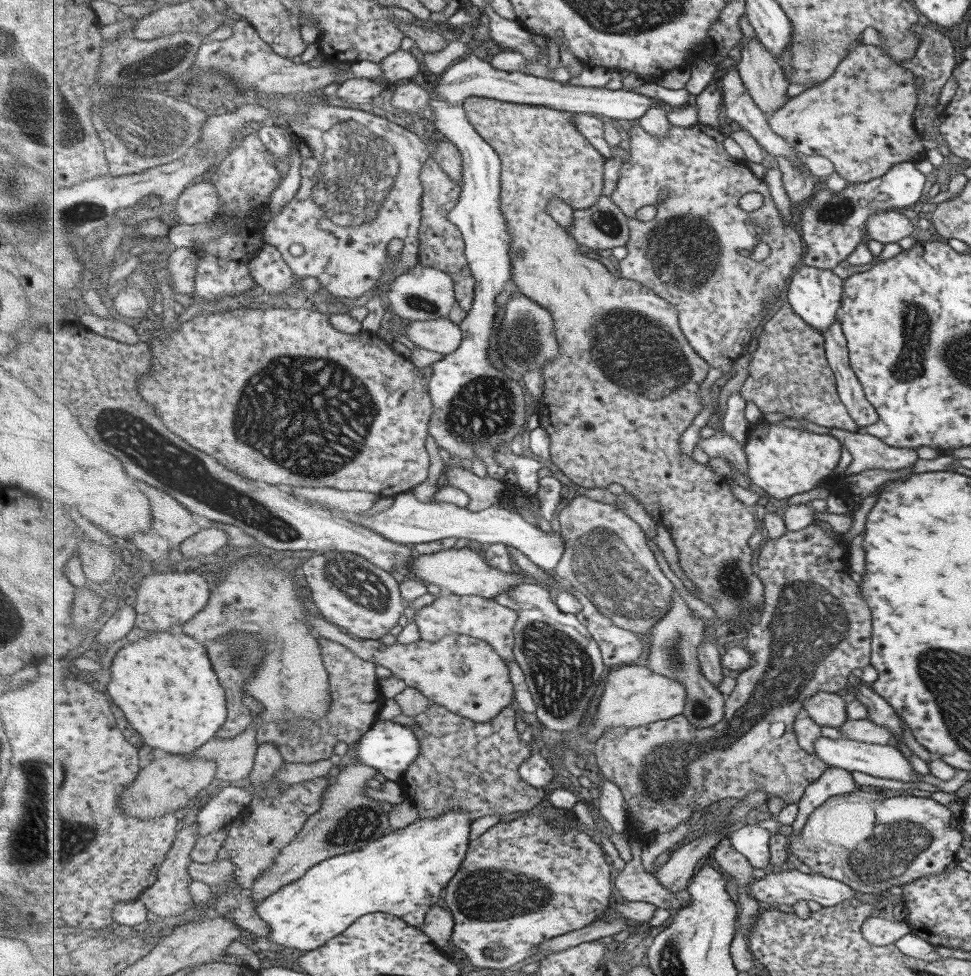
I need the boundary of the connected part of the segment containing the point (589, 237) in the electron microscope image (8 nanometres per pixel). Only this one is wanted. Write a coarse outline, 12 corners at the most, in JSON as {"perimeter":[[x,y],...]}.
{"perimeter":[[607,196],[566,229],[595,250],[626,247],[630,218]]}

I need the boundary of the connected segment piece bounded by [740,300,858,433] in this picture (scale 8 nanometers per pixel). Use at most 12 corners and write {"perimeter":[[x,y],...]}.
{"perimeter":[[784,302],[741,387],[763,415],[858,432],[825,338]]}

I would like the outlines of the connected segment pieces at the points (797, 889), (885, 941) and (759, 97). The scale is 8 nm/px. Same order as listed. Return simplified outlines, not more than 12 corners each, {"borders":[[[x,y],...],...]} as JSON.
{"borders":[[[785,867],[749,882],[765,907],[799,900],[833,907],[860,895],[842,882]],[[867,918],[861,933],[875,947],[893,945],[909,926]],[[742,38],[741,78],[767,118],[788,102],[783,65]]]}

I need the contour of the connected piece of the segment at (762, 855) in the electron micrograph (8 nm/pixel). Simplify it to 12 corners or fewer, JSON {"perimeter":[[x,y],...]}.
{"perimeter":[[756,825],[731,832],[731,842],[749,864],[770,860],[769,832]]}

